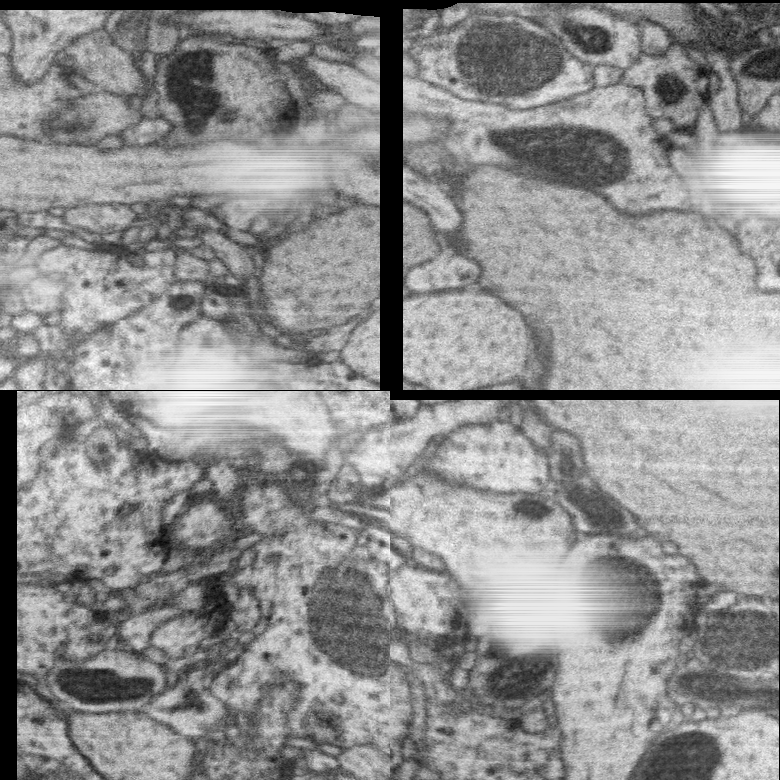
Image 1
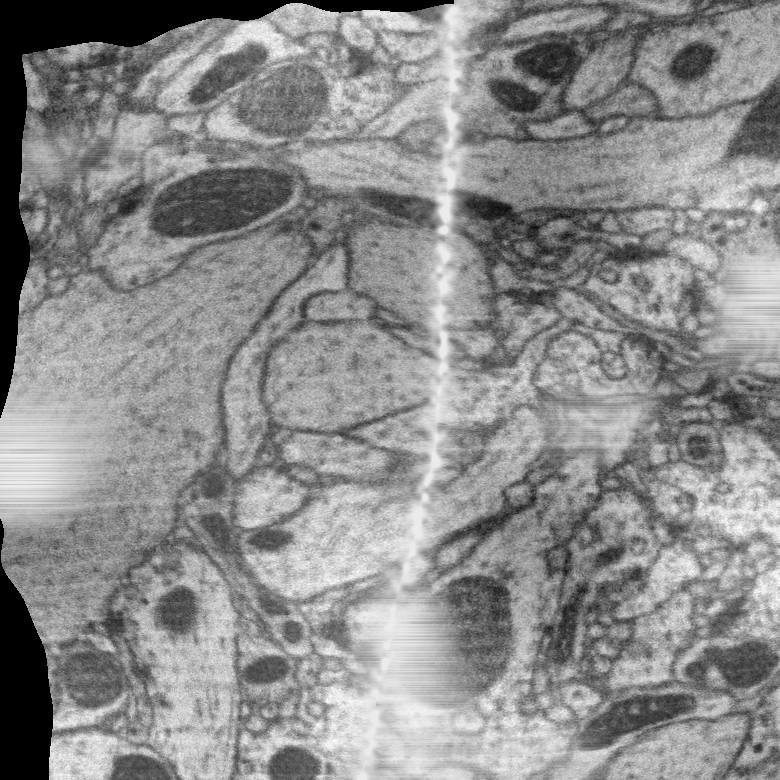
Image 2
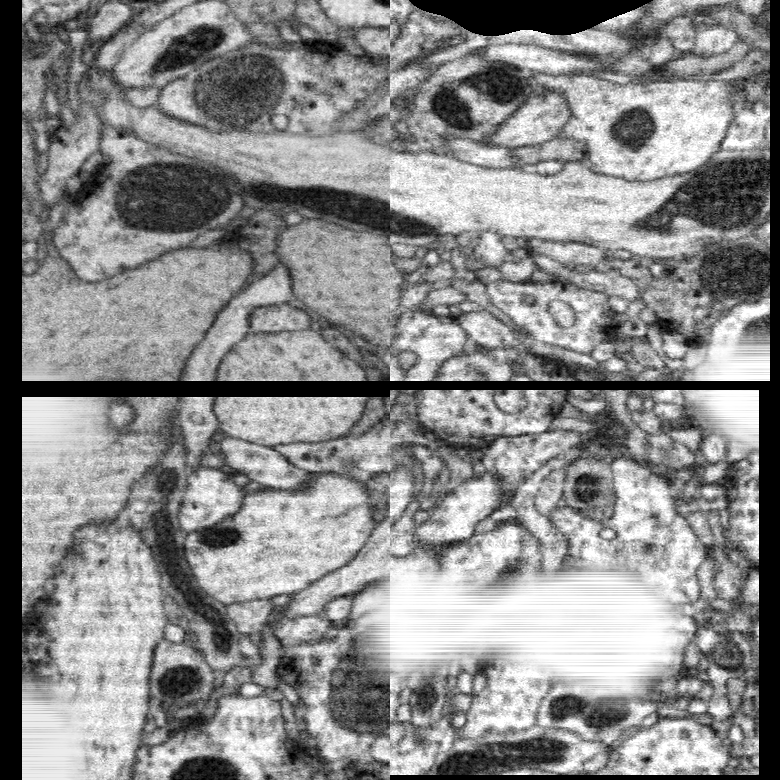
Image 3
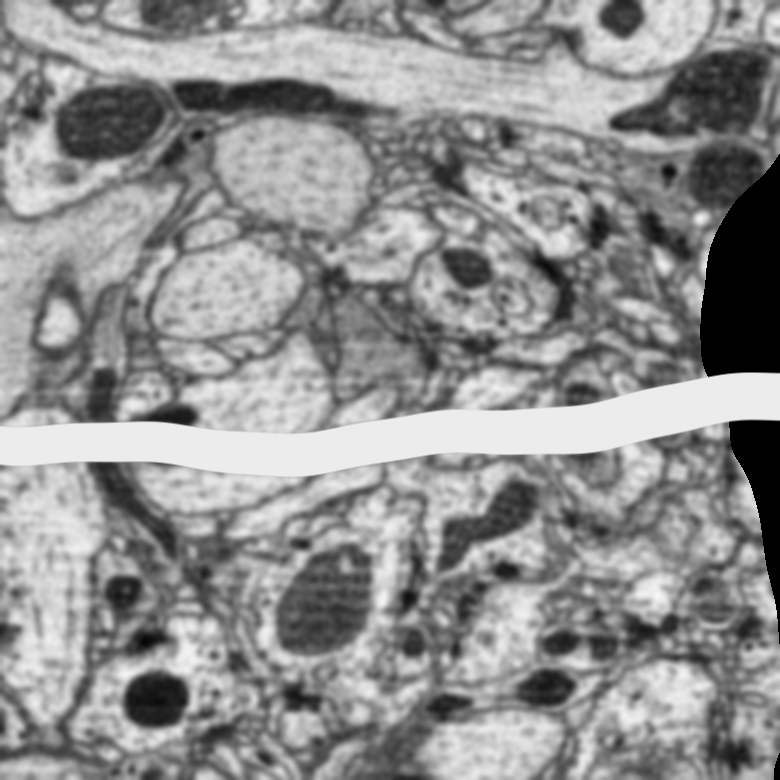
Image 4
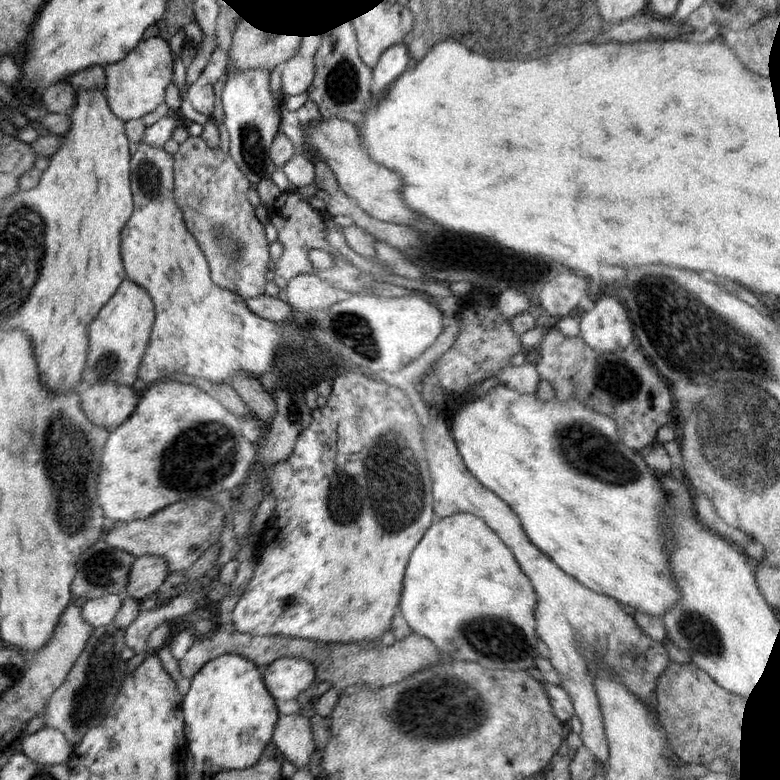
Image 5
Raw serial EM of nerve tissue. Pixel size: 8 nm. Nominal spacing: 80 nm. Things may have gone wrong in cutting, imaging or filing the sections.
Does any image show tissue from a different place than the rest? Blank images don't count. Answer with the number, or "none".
5

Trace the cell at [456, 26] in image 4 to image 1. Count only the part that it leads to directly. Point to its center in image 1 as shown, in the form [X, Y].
[94, 56]

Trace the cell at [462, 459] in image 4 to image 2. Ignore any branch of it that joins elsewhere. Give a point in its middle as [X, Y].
[472, 638]

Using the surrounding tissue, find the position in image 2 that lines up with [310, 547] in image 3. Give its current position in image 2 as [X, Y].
[381, 530]

